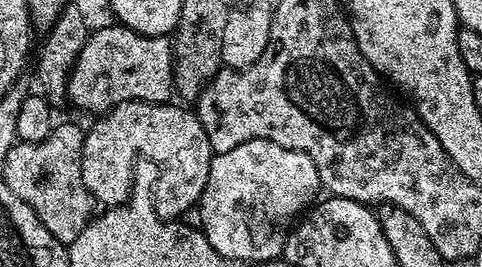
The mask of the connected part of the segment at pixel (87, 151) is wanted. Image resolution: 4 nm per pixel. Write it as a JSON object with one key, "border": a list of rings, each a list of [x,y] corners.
{"border":[[[131,99],[128,103],[120,103],[111,111],[101,114],[100,119],[91,128],[87,128],[82,149],[82,181],[101,208],[118,207],[125,203],[132,191],[134,164],[138,158],[147,157],[158,161],[160,178],[158,180],[158,214],[161,219],[175,220],[183,211],[188,211],[200,202],[200,194],[208,180],[210,161],[214,154],[210,141],[206,137],[206,129],[202,129],[200,118],[195,110],[175,107],[175,102],[144,103],[140,99]]]}

